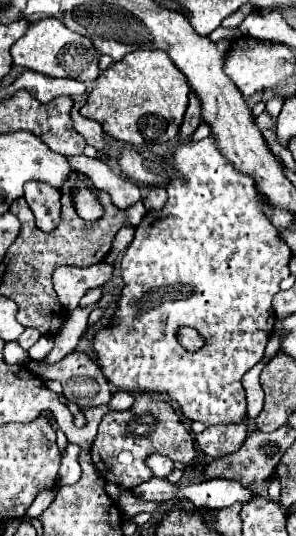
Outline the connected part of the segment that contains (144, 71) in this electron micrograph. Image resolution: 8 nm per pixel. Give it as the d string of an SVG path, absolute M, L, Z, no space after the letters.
M136 50L132 54L126 54L120 62L112 62L98 78L94 88L88 94L86 104L80 108L82 116L88 116L102 124L104 132L112 136L114 140L122 140L126 144L132 144L136 148L144 144L154 142L168 142L174 138L180 130L184 110L188 106L188 92L190 86L184 78L184 74L170 62L170 56L162 50Z

